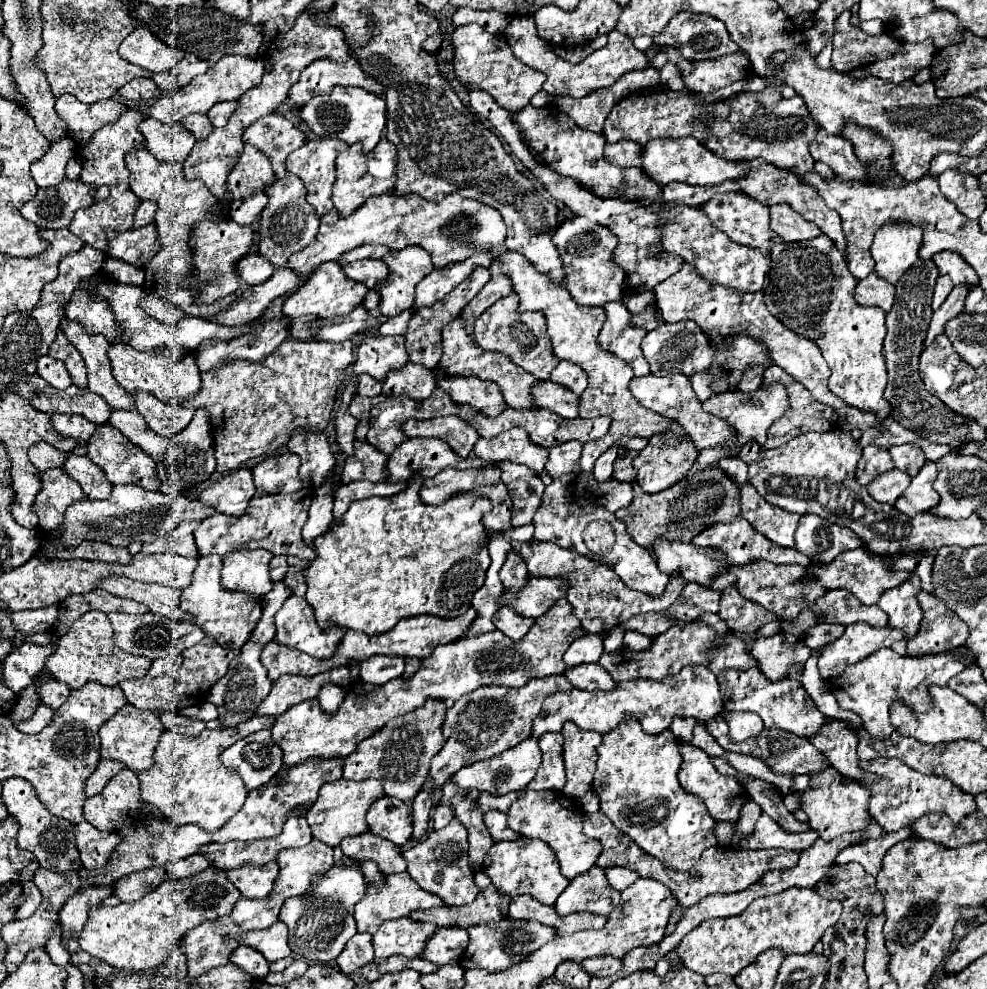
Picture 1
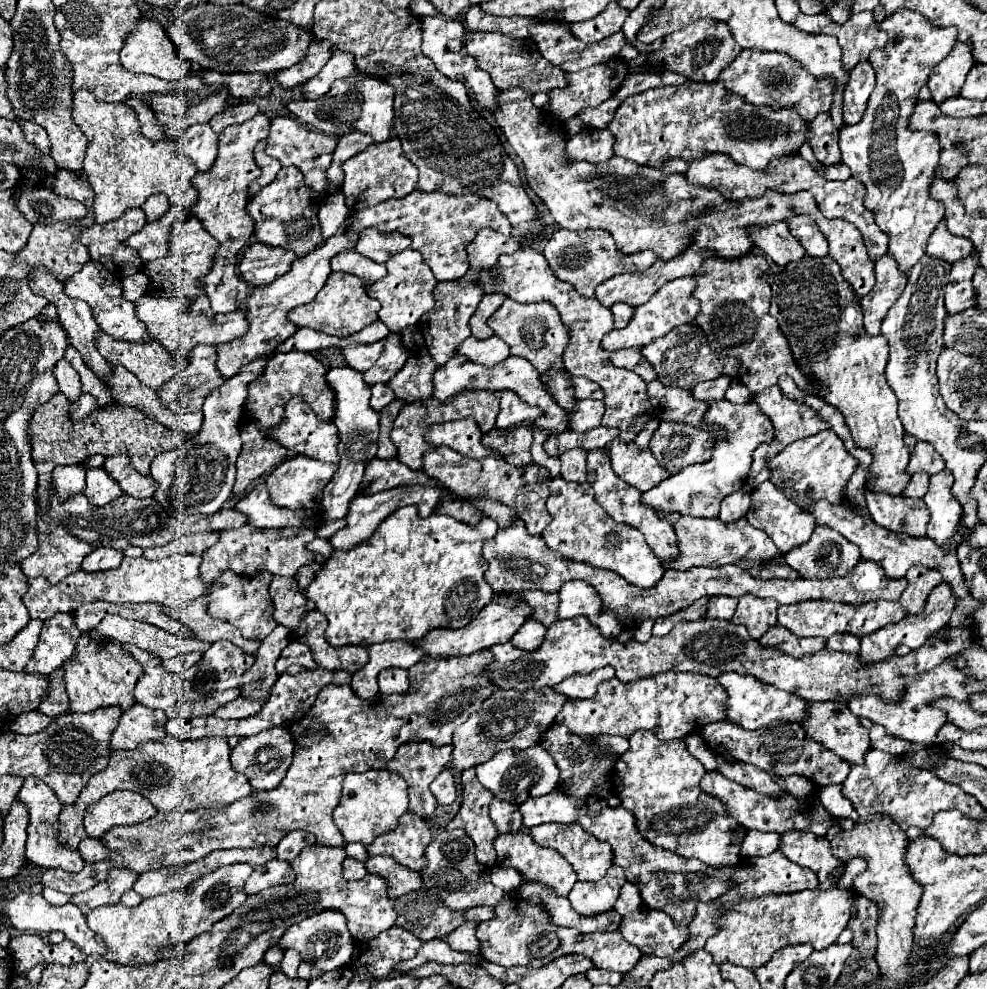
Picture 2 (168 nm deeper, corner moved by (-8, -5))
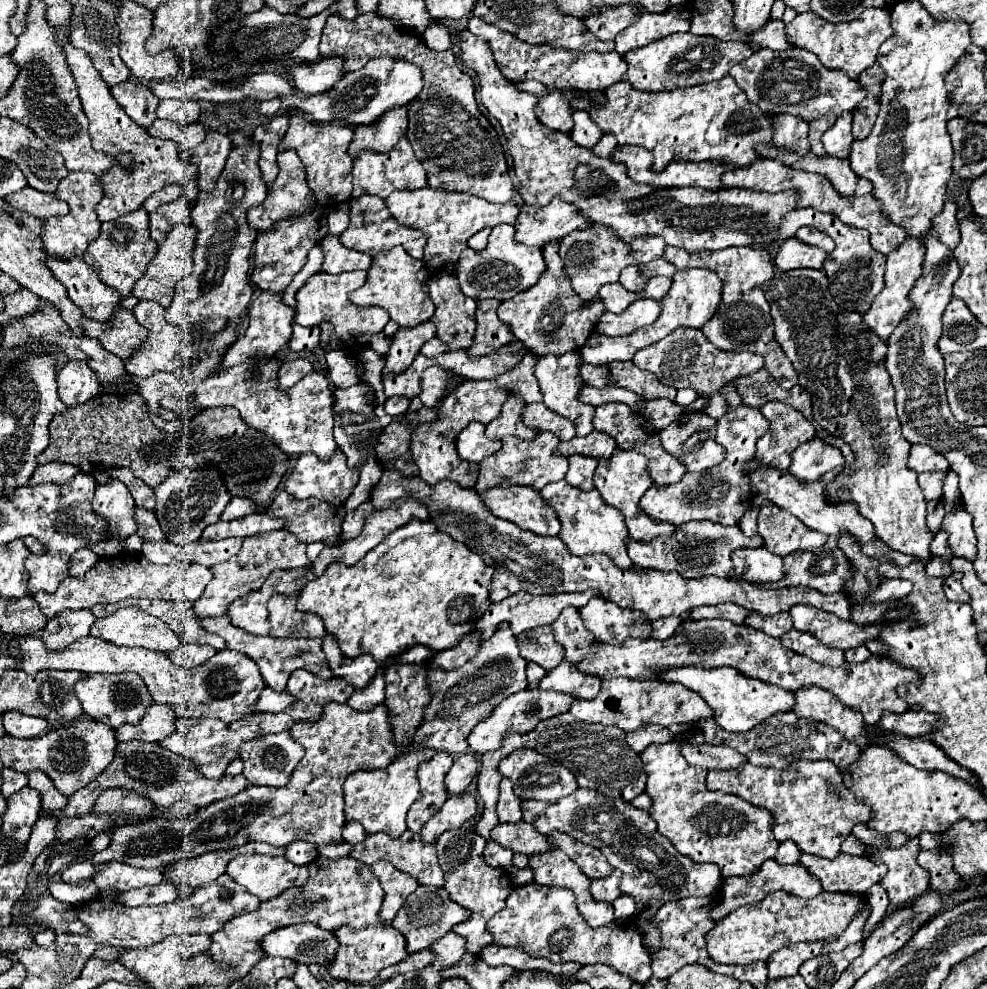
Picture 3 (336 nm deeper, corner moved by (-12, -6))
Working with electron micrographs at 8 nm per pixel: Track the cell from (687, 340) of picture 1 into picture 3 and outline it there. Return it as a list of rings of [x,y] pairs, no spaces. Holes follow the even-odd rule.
[[[696,328],[674,330],[672,334],[668,334],[660,342],[638,350],[638,354],[634,354],[632,362],[638,368],[656,374],[656,378],[660,382],[664,382],[666,386],[672,386],[672,388],[678,388],[678,390],[680,388],[692,388],[698,394],[712,394],[712,392],[720,390],[722,386],[730,384],[734,378],[748,376],[748,374],[760,370],[764,366],[764,358],[760,358],[760,354],[718,350],[702,334],[702,330],[696,330]]]

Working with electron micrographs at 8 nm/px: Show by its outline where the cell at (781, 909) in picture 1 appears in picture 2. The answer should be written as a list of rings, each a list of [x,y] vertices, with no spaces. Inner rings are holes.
[[[826,889],[826,891],[802,891],[790,895],[766,895],[756,901],[746,901],[730,909],[724,915],[722,927],[712,935],[704,949],[714,957],[716,965],[732,963],[756,971],[766,965],[770,957],[786,945],[808,943],[814,949],[826,949],[846,929],[852,909],[850,889]]]

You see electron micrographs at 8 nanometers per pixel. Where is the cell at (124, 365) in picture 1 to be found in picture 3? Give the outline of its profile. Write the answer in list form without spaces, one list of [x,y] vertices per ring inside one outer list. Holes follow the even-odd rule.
[[[118,308],[106,324],[82,316],[80,326],[88,338],[96,338],[102,348],[122,360],[130,358],[130,352],[134,352],[134,348],[146,340],[146,328],[136,322],[132,310],[124,308]]]

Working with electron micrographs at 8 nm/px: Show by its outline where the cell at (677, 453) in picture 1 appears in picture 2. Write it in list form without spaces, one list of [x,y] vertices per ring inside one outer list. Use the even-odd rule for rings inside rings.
[[[662,421],[650,440],[649,448],[668,473],[674,475],[688,465],[710,461],[714,441],[706,431],[692,425]]]

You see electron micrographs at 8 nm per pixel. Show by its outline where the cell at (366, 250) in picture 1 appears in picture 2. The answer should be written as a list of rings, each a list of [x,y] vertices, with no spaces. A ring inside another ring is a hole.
[[[366,229],[366,233],[362,233],[356,243],[356,251],[376,263],[386,263],[394,253],[402,253],[408,245],[410,239],[406,239],[404,235],[386,235],[376,229]]]

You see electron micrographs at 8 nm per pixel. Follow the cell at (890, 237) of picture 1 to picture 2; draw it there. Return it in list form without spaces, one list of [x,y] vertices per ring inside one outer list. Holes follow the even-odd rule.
[[[898,9],[890,17],[886,17],[880,23],[880,29],[888,33],[888,43],[884,49],[874,49],[868,57],[876,71],[876,87],[868,99],[868,109],[860,123],[856,125],[844,125],[840,129],[840,151],[842,161],[852,169],[852,177],[864,183],[866,187],[866,199],[864,205],[874,213],[874,219],[878,227],[888,233],[888,255],[894,257],[900,273],[908,275],[910,269],[920,261],[920,257],[926,253],[928,237],[934,233],[938,221],[944,217],[944,207],[928,197],[928,185],[934,181],[934,171],[938,167],[938,139],[932,133],[914,133],[910,131],[908,117],[914,111],[914,103],[918,99],[918,91],[922,85],[928,83],[930,71],[948,57],[950,49],[956,43],[956,29],[954,27],[934,27],[926,17],[914,11]]]

